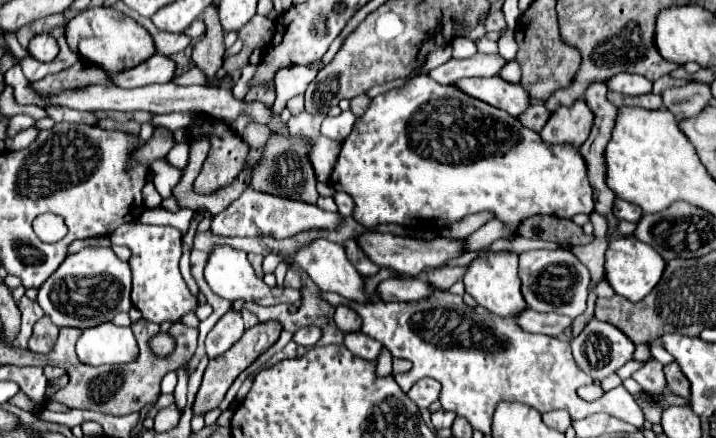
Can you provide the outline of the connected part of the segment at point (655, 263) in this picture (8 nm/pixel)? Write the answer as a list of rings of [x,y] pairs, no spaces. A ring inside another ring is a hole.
[[[619,238],[609,242],[607,252],[605,252],[605,280],[609,286],[615,290],[615,294],[627,298],[629,302],[639,302],[643,300],[661,280],[665,268],[665,260],[649,248],[649,244],[637,242],[637,238]]]

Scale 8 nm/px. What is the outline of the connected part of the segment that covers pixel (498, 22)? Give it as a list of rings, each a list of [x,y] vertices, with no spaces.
[[[497,10],[497,12],[491,12],[487,22],[487,32],[493,32],[493,30],[503,30],[505,28],[505,20],[503,20],[503,10]]]

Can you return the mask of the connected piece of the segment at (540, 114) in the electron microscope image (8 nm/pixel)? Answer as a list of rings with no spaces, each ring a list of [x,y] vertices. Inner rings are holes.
[[[535,104],[535,106],[529,106],[521,116],[519,116],[519,122],[529,128],[529,130],[535,130],[535,132],[541,132],[541,128],[545,126],[545,122],[549,120],[549,112],[543,104]]]

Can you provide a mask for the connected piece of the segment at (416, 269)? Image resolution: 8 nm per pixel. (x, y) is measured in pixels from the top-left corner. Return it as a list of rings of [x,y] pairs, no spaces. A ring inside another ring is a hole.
[[[365,232],[359,236],[359,244],[365,250],[365,254],[379,266],[389,268],[397,272],[399,276],[407,278],[417,278],[425,270],[441,268],[449,260],[455,260],[463,256],[465,252],[465,240],[463,238],[447,238],[439,236],[435,240],[415,240],[415,238],[403,238],[403,236],[393,236],[393,234],[377,234],[377,232]]]

